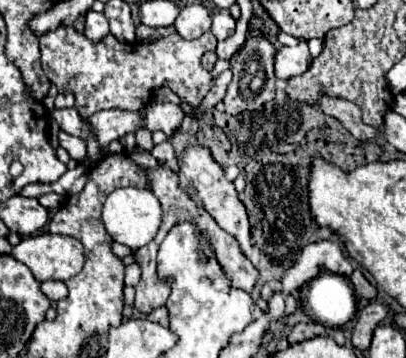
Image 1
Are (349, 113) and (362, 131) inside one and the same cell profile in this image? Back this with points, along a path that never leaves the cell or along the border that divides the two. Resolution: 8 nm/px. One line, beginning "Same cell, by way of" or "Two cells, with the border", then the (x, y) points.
Same cell, by way of (351, 124)

